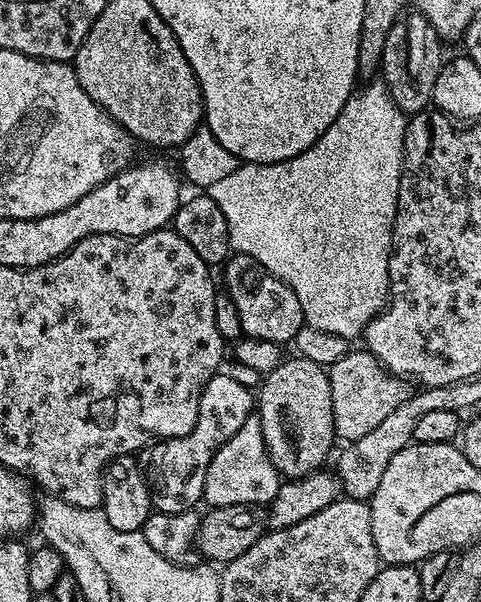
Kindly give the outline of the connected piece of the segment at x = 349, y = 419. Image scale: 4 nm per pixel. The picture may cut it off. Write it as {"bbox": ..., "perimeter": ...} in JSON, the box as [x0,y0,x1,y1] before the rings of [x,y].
{"bbox":[327,350,413,442],"perimeter":[[[366,350],[344,353],[342,358],[330,365],[327,377],[333,402],[333,426],[336,437],[343,442],[365,438],[369,430],[374,430],[388,414],[393,414],[393,410],[401,406],[401,402],[413,394],[412,385],[404,377],[391,375],[380,360]]]}

